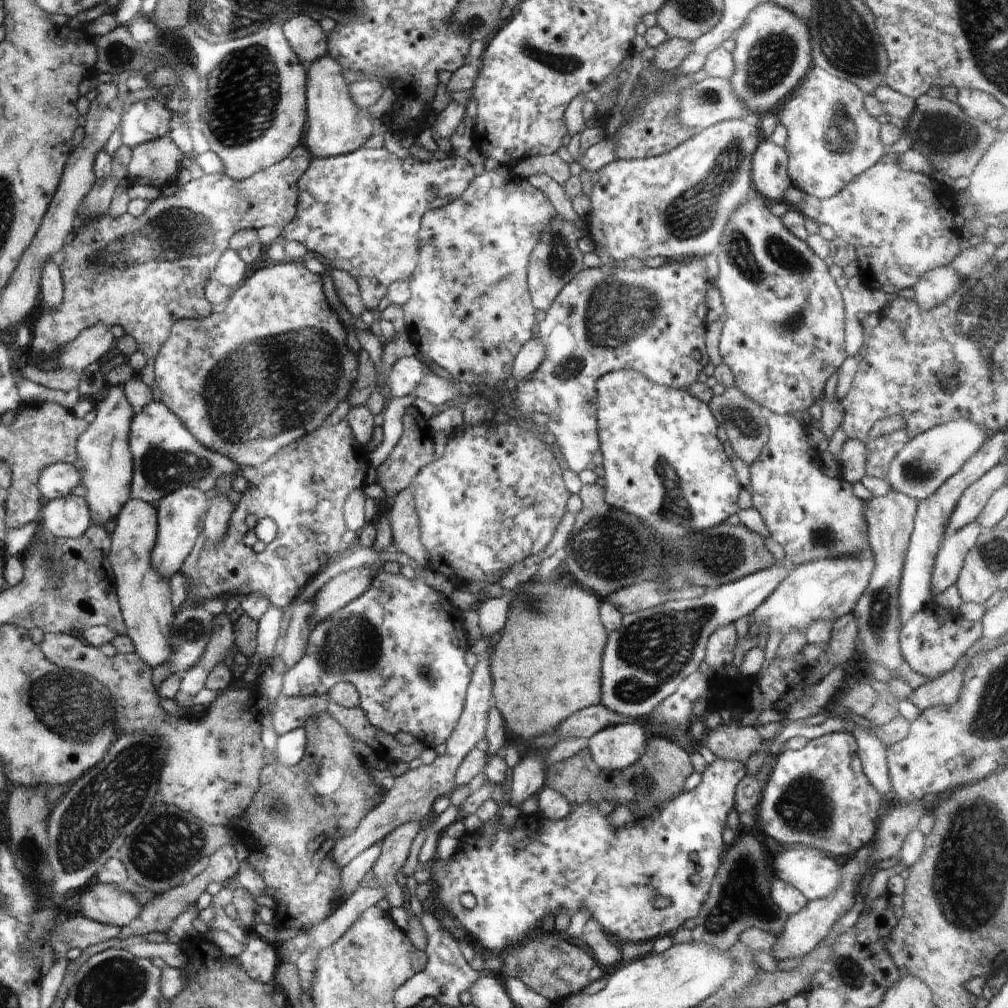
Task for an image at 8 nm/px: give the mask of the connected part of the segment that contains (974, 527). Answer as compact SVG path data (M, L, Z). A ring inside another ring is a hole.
M974 520L955 531L952 536L944 537L944 542L940 544L940 550L936 554L931 576L930 592L932 592L933 600L936 600L936 597L939 597L946 588L956 584L966 554L974 548L978 536L983 531L980 524Z

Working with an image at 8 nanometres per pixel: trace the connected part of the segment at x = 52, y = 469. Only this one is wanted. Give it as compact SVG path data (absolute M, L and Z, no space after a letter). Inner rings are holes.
M68 463L49 466L44 473L41 473L39 479L39 487L47 501L66 498L78 486L80 486L80 472L73 464Z

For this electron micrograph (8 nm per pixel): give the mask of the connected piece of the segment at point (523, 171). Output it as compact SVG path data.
M556 153L522 158L512 169L512 172L524 178L536 174L546 174L563 187L571 175L569 164Z

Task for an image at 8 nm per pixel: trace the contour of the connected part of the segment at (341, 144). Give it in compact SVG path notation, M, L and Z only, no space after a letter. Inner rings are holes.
M326 54L312 62L307 72L306 118L308 130L303 143L311 157L332 158L348 154L363 147L373 134L372 116L366 108L358 108L350 96L350 82L342 76L342 66Z

